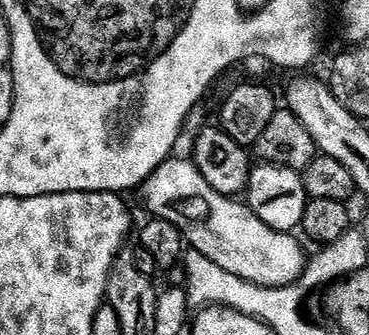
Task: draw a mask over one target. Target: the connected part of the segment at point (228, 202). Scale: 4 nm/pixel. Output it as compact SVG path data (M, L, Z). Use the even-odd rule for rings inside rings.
M187 160L175 161L163 162L141 188L145 206L154 217L166 219L170 206L184 204L187 219L203 222L207 244L216 251L213 262L237 278L267 287L289 286L302 279L305 257L297 237L271 230L255 210L247 214L244 203L213 189L200 167Z

